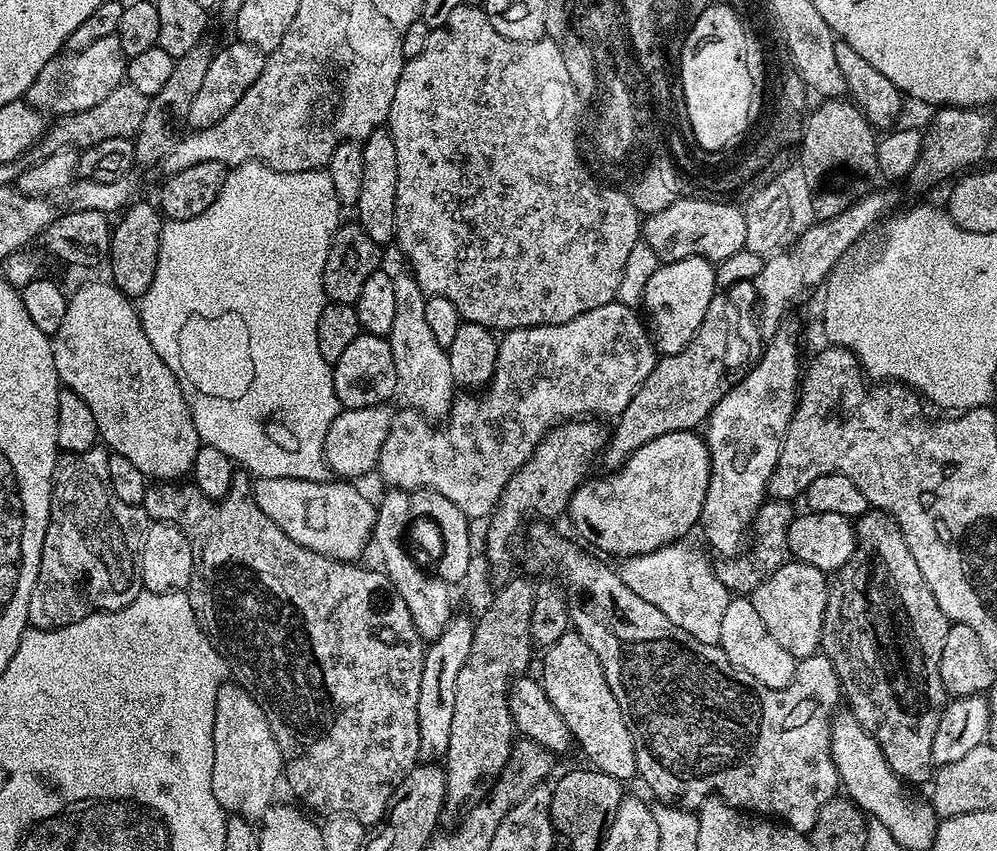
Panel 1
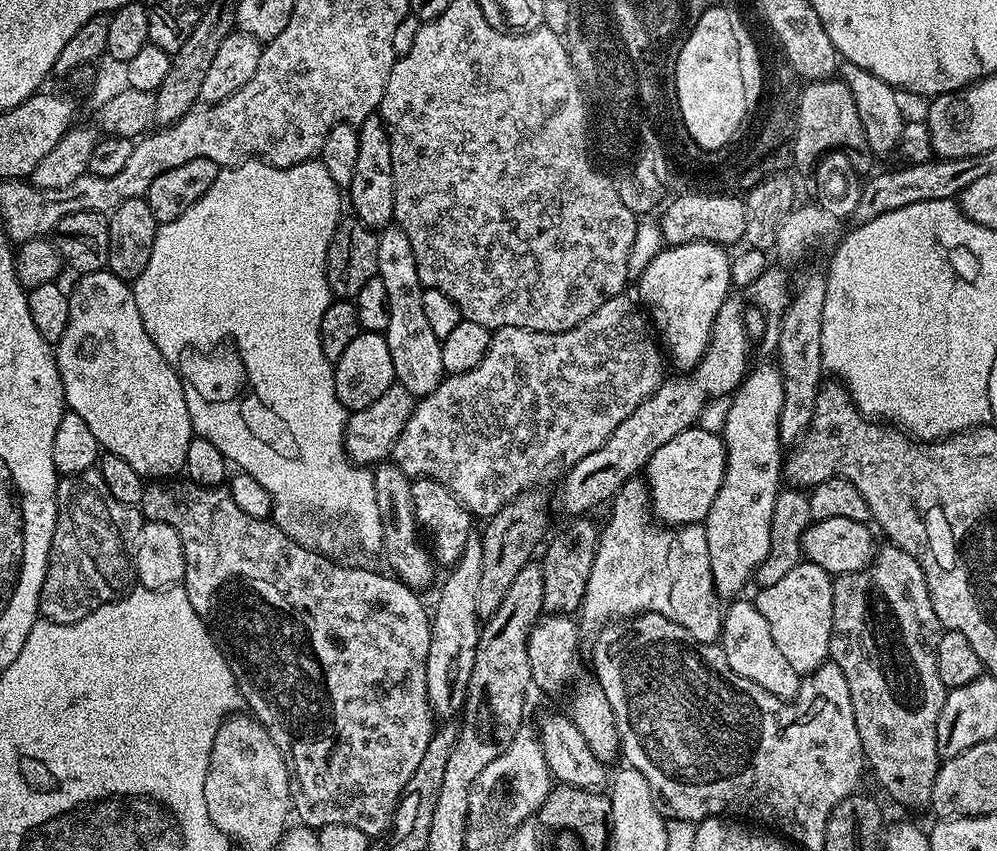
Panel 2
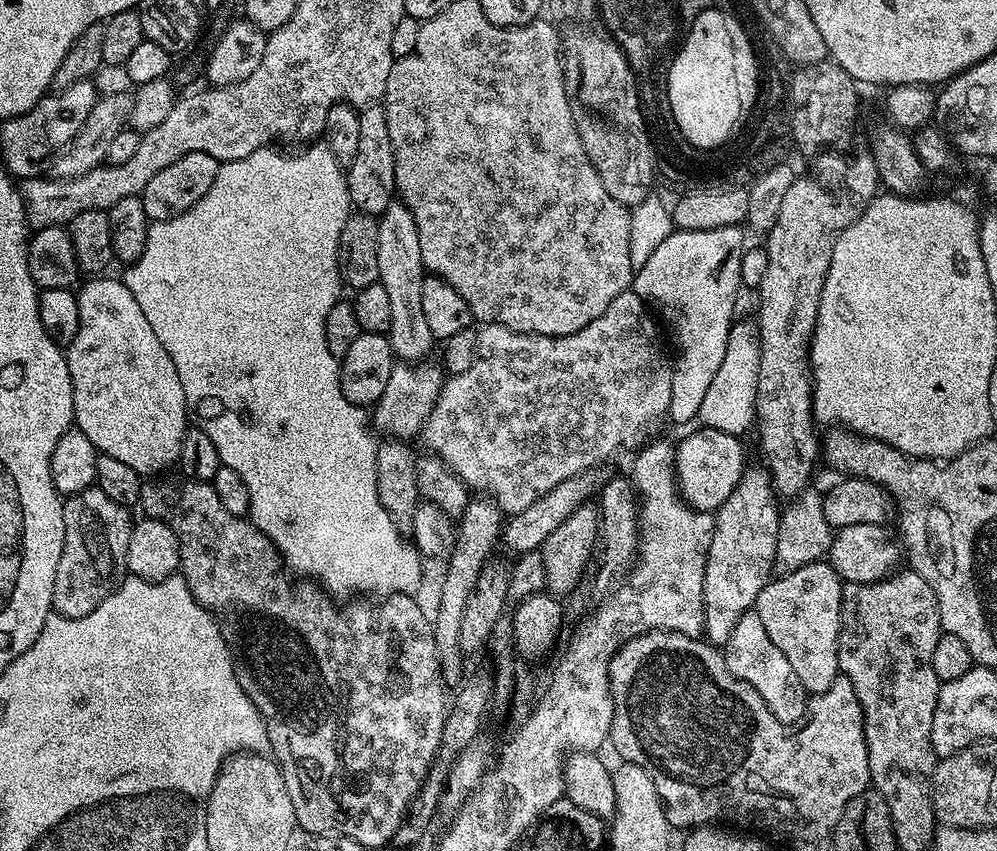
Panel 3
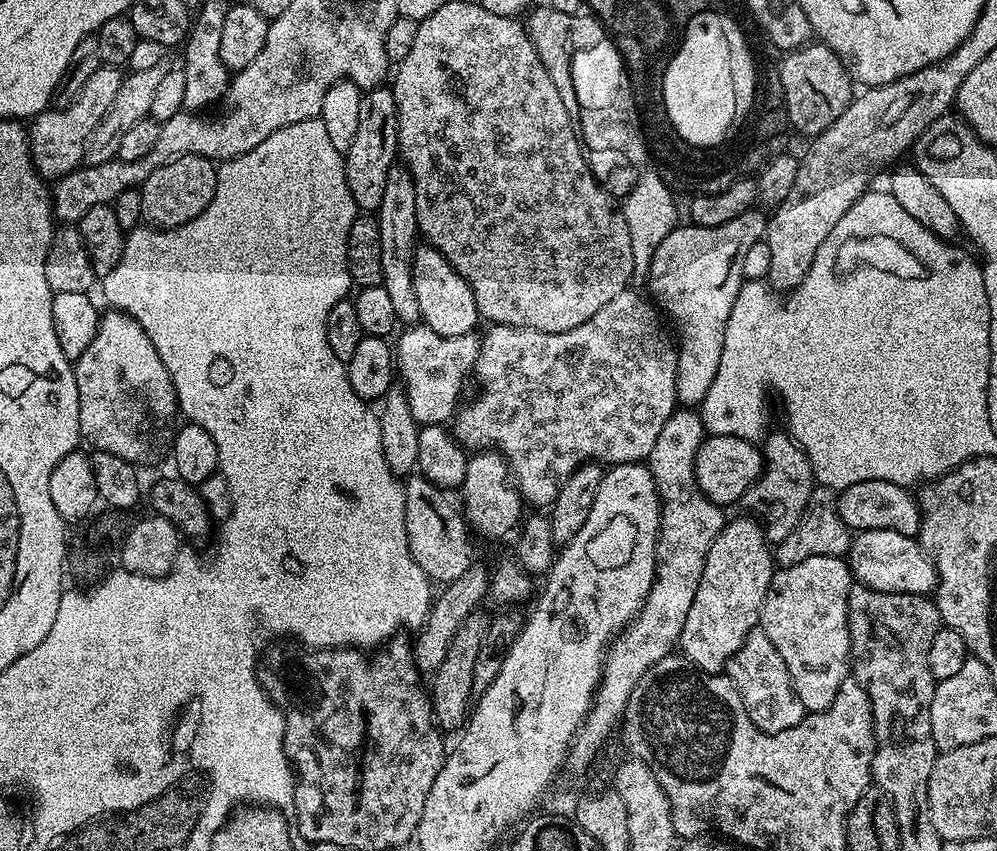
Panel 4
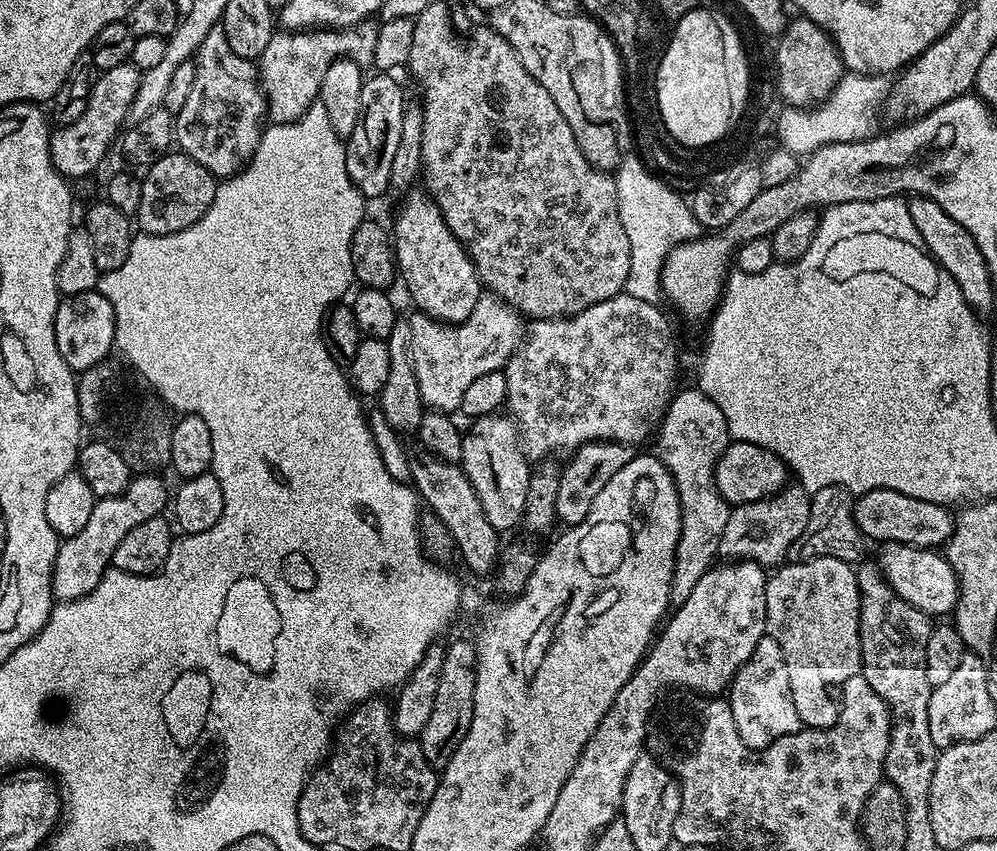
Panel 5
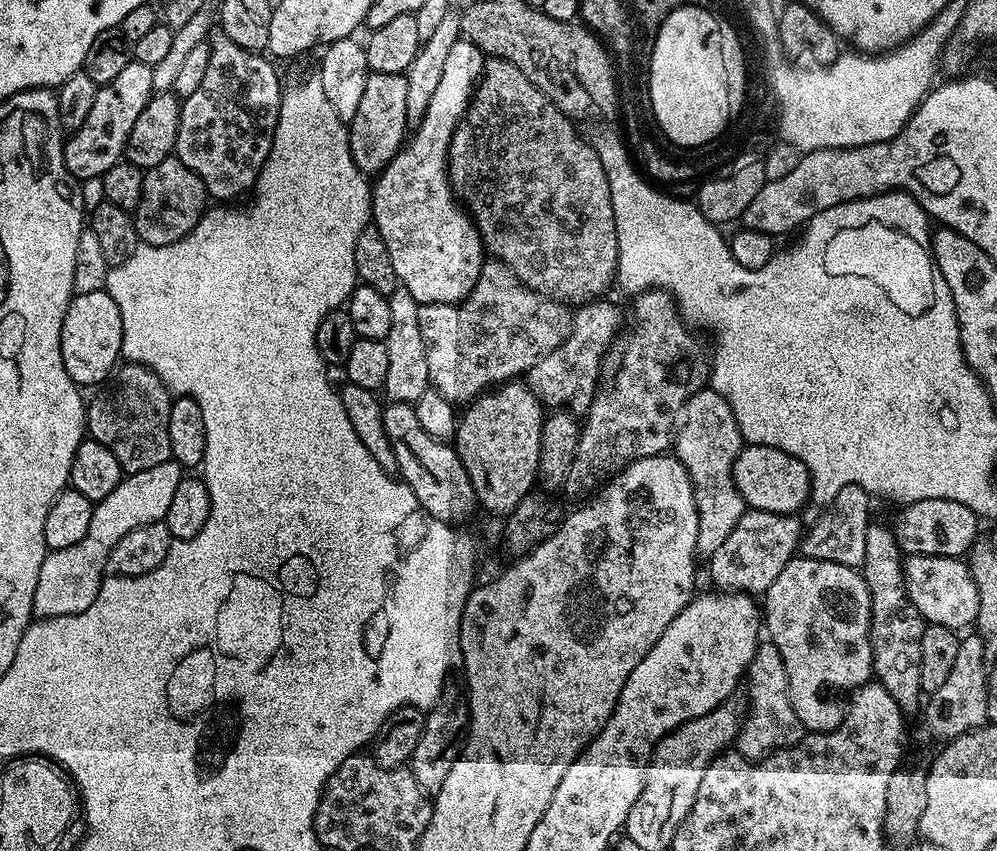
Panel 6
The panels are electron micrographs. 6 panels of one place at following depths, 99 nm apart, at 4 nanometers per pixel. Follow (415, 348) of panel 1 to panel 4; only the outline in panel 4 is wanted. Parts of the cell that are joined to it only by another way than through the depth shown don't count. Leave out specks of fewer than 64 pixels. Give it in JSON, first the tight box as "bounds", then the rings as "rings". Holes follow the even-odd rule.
{"bounds":[376,164,420,326],"rings":[[[402,164],[392,165],[386,176],[385,193],[377,208],[376,217],[381,235],[382,286],[387,290],[394,305],[399,323],[410,326],[420,320],[418,298],[413,284],[413,256],[418,247],[419,228],[417,226],[417,194],[414,192],[413,178],[408,168]]]}

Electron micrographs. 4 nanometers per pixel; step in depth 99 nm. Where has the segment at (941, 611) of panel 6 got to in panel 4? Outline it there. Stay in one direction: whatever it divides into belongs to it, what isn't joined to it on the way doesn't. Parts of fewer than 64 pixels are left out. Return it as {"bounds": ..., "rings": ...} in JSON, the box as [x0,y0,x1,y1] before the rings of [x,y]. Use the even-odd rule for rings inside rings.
{"bounds":[846,530,936,596],"rings":[[[898,530],[857,532],[846,559],[853,581],[865,584],[870,590],[915,596],[928,596],[936,591],[936,567],[916,536],[898,534]]]}

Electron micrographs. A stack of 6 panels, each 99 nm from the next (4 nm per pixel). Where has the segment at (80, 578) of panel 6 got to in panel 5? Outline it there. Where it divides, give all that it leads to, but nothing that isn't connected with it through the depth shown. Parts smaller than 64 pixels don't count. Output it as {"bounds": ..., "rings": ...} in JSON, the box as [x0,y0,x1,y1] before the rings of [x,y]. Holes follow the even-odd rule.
{"bounds":[52,474,170,601],"rings":[[[156,474],[133,475],[122,494],[97,499],[84,529],[61,539],[52,571],[52,595],[57,601],[77,600],[98,586],[111,565],[118,542],[122,542],[122,538],[126,538],[128,531],[138,526],[138,522],[146,522],[146,518],[161,515],[169,507],[170,488],[168,492],[160,478]]]}

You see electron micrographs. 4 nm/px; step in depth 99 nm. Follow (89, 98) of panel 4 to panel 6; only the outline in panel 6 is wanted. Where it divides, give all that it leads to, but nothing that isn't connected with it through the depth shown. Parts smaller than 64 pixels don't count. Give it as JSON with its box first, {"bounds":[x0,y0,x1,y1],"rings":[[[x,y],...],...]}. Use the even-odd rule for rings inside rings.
{"bounds":[64,62,154,181],"rings":[[[133,62],[126,66],[126,70],[118,73],[114,82],[97,87],[94,107],[90,109],[86,122],[82,122],[78,131],[71,133],[64,142],[66,170],[70,170],[70,174],[77,180],[95,181],[104,176],[110,166],[121,160],[126,142],[130,138],[130,130],[134,127],[138,114],[142,114],[142,106],[146,106],[146,102],[154,94],[152,69],[153,65]]]}

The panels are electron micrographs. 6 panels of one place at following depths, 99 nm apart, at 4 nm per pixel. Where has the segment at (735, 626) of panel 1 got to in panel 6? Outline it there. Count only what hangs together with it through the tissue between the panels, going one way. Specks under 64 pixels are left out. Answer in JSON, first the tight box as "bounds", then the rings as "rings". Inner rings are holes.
{"bounds":[734,642,802,762],"rings":[[[771,642],[756,645],[756,653],[746,673],[748,692],[746,691],[746,715],[740,732],[734,741],[735,751],[753,762],[765,760],[773,752],[791,748],[800,743],[802,729],[798,722],[798,714],[794,714],[794,706],[790,706],[790,690],[786,678],[786,666],[782,662],[782,654],[778,654],[778,646]]]}

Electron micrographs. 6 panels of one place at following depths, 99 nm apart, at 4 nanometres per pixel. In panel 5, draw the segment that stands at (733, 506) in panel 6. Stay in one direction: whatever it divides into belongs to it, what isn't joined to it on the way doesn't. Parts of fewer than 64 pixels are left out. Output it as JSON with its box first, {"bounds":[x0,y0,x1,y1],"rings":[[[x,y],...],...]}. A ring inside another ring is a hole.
{"bounds":[656,387,730,606],"rings":[[[681,387],[673,395],[664,418],[658,425],[656,448],[666,470],[674,478],[678,502],[682,510],[682,530],[676,547],[674,578],[672,579],[672,604],[679,606],[698,586],[698,578],[713,567],[720,551],[720,535],[726,530],[730,505],[716,488],[716,463],[728,449],[730,437],[722,410],[699,387]]]}

